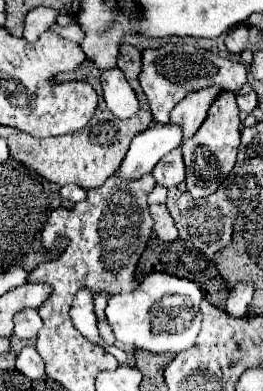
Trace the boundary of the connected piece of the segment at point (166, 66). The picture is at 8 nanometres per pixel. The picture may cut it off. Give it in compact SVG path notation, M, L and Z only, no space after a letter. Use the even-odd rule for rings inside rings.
M166 44L158 50L144 52L140 84L148 98L154 120L158 124L168 124L172 108L190 92L196 92L206 86L220 86L236 94L246 84L246 66L242 62L232 62L228 58L214 56L212 52L200 50L190 44Z

